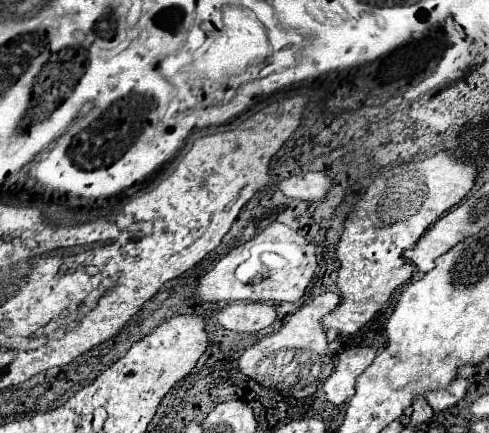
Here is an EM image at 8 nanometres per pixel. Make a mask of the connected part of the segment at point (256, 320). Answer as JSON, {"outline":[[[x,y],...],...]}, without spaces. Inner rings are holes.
{"outline":[[[237,302],[229,304],[227,308],[221,308],[215,316],[215,320],[235,332],[259,332],[261,328],[269,326],[277,318],[275,308],[265,302]]]}

